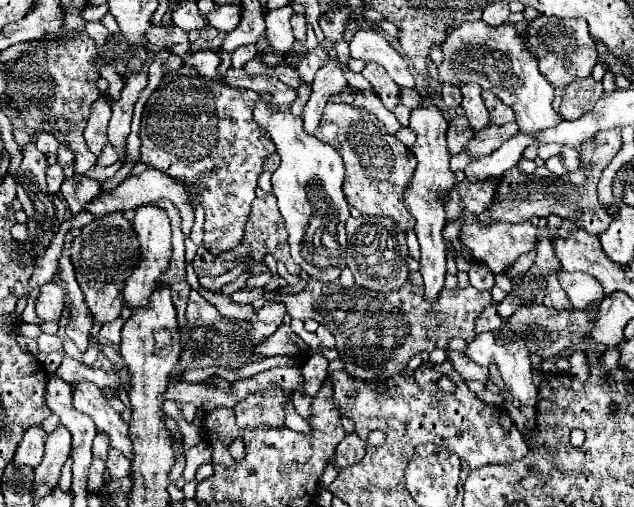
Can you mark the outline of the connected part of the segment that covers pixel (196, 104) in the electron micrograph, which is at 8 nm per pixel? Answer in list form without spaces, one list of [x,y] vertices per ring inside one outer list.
[[[180,66],[178,70],[162,76],[160,86],[152,92],[144,108],[142,130],[140,130],[142,162],[150,168],[156,168],[168,174],[178,182],[184,182],[184,186],[188,186],[186,188],[188,204],[192,206],[202,204],[206,214],[204,246],[206,246],[206,234],[208,234],[208,250],[214,256],[224,254],[240,244],[264,158],[274,152],[274,142],[268,140],[268,134],[254,122],[252,112],[256,102],[258,102],[256,92],[230,88],[226,84],[200,76],[190,66]]]

